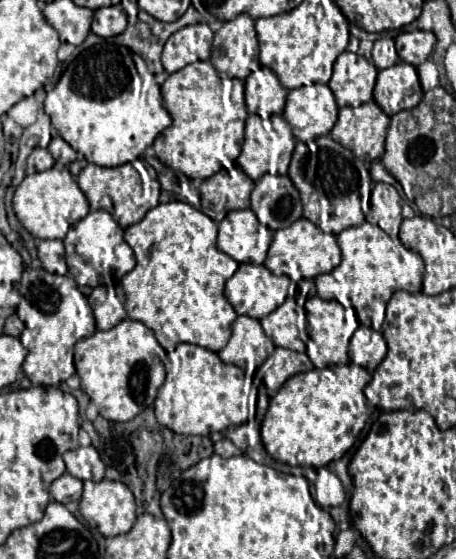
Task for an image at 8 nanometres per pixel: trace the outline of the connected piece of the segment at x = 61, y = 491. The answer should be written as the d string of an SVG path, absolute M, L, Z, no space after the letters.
M62 474L60 478L56 478L50 486L50 496L52 500L60 502L60 504L68 504L68 502L78 502L82 496L82 482L78 478L74 478L72 474Z

